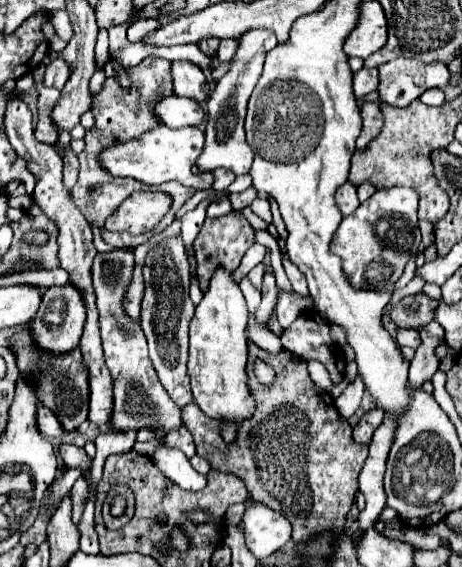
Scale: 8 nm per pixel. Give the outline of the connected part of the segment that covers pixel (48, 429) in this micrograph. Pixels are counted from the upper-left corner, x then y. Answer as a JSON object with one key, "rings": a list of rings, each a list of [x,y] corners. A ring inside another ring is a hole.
{"rings":[[[38,404],[38,414],[36,414],[36,422],[38,422],[38,432],[46,438],[62,438],[62,426],[58,422],[58,418],[54,414],[50,414],[50,410],[42,404]]]}

